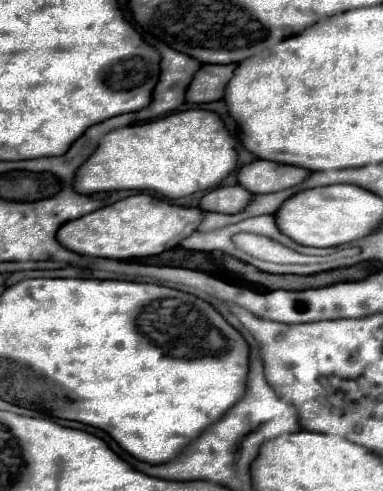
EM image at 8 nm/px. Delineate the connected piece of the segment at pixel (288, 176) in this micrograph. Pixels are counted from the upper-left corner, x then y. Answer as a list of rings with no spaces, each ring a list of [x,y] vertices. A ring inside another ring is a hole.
[[[257,159],[249,165],[243,165],[237,173],[237,179],[239,185],[245,187],[247,191],[261,195],[261,193],[277,193],[295,187],[303,179],[307,179],[307,175],[309,171],[301,167]]]

